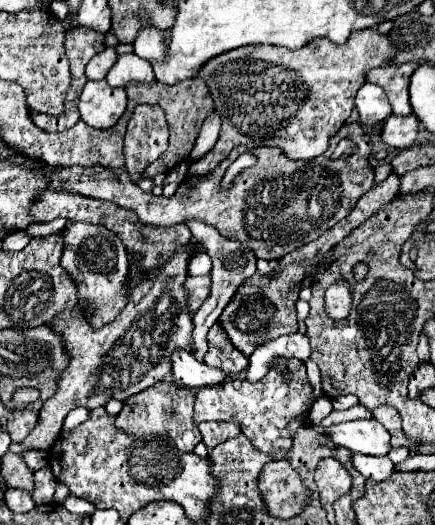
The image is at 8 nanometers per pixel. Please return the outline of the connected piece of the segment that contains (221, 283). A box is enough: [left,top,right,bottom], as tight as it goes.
[187,220,255,362]

